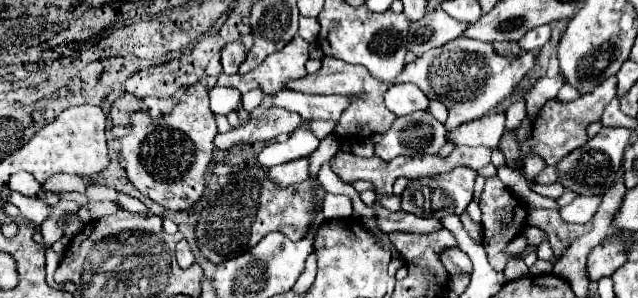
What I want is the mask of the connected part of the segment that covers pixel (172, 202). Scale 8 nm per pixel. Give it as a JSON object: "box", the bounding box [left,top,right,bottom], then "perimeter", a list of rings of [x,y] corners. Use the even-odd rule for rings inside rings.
{"box":[118,84,216,210],"perimeter":[[[192,84],[184,90],[170,114],[152,118],[146,112],[130,112],[128,134],[118,138],[122,148],[128,180],[148,198],[168,210],[186,210],[194,206],[204,194],[206,170],[214,154],[216,138],[214,114],[208,106],[208,90],[202,84]]]}

